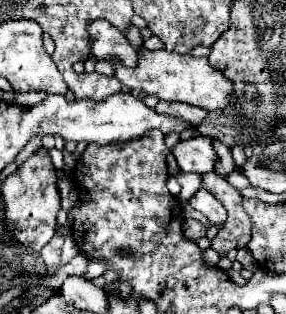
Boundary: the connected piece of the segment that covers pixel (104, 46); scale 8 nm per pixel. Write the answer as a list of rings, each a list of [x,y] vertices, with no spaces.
[[[91,20],[91,24],[87,24],[87,32],[95,58],[111,60],[113,56],[117,56],[125,66],[135,66],[137,50],[129,44],[125,34],[119,32],[119,28],[107,24],[107,20]]]

